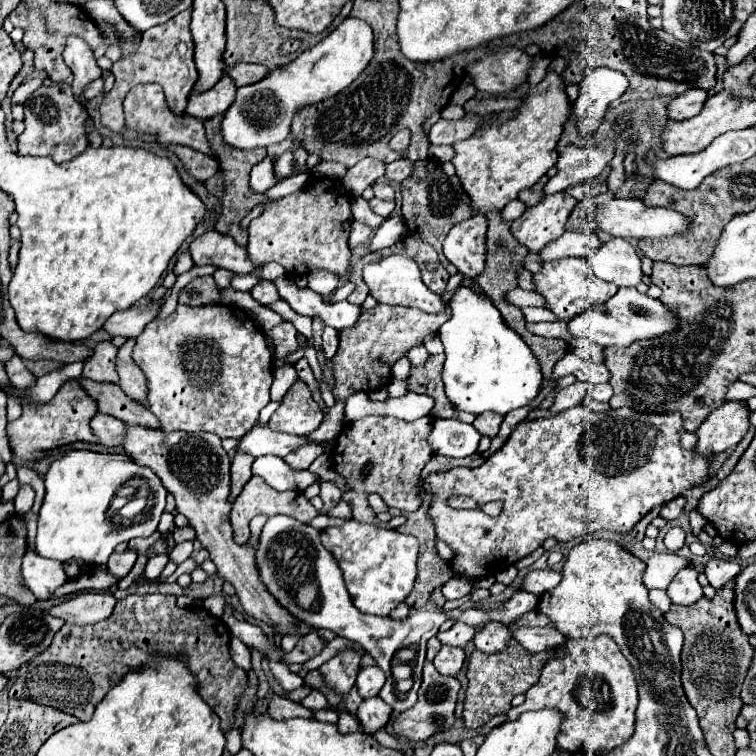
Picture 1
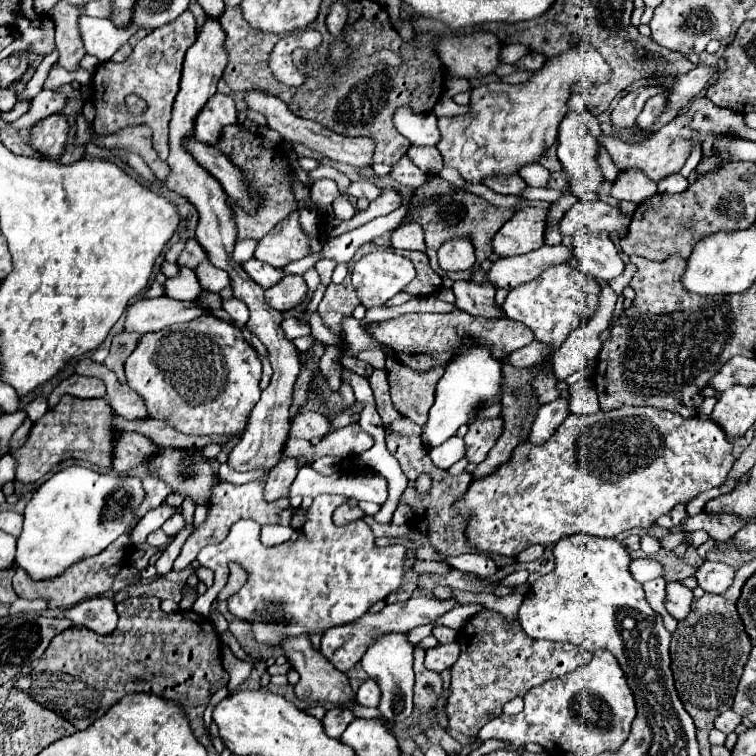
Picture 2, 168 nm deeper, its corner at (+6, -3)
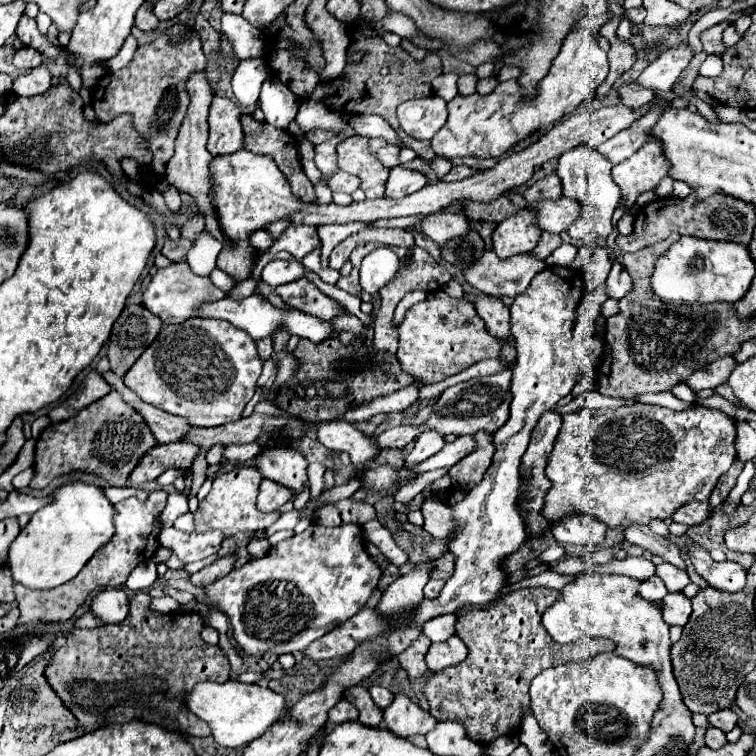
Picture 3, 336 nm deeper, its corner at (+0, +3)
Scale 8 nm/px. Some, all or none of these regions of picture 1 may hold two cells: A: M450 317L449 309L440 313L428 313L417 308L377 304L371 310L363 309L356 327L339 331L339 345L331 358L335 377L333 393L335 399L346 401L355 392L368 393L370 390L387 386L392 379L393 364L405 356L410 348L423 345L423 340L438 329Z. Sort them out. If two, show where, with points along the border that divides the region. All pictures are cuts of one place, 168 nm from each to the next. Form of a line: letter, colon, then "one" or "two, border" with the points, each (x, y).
A: one

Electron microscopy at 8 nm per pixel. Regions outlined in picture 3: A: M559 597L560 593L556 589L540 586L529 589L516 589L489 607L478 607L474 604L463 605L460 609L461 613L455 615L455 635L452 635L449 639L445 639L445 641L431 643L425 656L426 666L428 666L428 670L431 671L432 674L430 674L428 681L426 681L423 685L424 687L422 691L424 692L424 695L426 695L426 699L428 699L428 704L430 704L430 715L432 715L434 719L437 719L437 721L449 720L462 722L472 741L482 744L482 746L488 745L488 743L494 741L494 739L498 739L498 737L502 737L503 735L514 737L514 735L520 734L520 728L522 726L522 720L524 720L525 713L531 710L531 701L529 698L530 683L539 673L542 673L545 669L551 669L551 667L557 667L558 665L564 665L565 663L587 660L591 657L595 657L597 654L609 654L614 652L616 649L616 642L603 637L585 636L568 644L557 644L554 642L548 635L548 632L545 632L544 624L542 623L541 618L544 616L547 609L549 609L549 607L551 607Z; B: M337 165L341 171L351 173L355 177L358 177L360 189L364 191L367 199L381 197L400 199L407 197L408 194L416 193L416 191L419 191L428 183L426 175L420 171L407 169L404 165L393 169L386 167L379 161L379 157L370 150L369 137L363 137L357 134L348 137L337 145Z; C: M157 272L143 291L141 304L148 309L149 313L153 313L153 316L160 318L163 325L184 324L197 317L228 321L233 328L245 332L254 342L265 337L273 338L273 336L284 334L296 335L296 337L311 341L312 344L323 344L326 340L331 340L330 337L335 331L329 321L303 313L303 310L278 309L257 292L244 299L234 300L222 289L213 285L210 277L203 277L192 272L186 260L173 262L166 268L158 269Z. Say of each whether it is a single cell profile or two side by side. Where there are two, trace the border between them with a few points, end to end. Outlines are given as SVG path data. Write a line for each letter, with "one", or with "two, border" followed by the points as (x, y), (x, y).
A: two, border (455, 633), (467, 649), (468, 652), (465, 659), (452, 666), (432, 672)
B: two, border (389, 169), (384, 183), (385, 196)
C: two, border (226, 296), (211, 303), (205, 303), (198, 310), (202, 316)

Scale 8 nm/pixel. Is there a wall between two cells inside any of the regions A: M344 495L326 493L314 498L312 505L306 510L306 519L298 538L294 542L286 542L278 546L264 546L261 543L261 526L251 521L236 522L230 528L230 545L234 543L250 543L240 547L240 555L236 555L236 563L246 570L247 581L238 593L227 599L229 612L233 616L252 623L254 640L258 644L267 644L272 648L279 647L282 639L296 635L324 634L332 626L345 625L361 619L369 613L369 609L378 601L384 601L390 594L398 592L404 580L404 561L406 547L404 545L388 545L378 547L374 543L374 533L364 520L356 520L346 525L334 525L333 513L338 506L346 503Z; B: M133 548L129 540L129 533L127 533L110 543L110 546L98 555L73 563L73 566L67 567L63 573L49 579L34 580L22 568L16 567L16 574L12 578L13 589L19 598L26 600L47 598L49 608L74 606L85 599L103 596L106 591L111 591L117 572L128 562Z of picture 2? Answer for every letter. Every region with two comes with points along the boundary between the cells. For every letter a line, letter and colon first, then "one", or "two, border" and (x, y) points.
A: one
B: one

